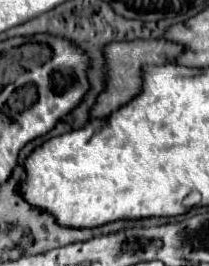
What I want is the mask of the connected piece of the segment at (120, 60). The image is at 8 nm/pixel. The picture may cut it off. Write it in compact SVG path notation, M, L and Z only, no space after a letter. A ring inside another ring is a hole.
M134 40L134 42L110 42L104 46L104 58L106 58L106 68L108 68L108 78L106 78L106 88L102 90L102 94L96 98L96 104L92 106L92 110L88 112L90 120L92 118L106 118L110 116L110 112L114 112L116 108L124 106L126 102L130 102L142 86L142 66L144 64L164 64L166 56L162 56L162 48L160 40Z

